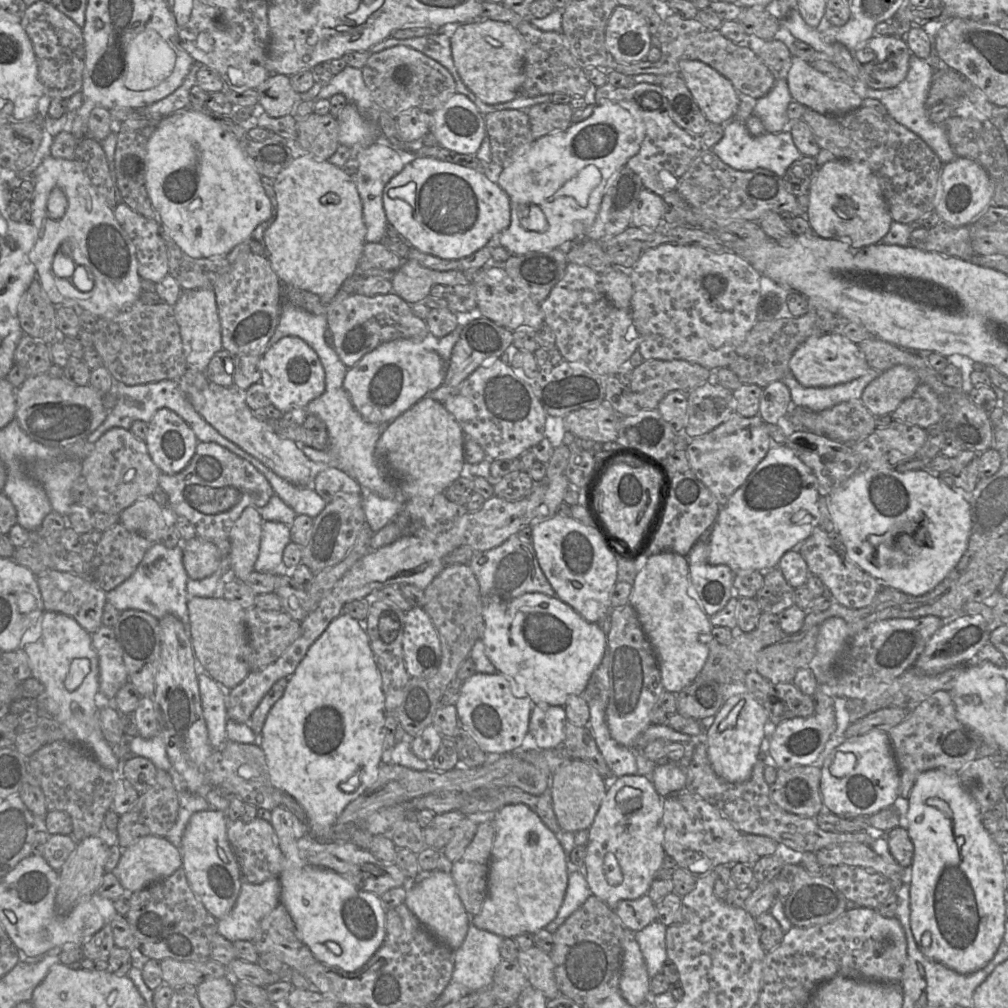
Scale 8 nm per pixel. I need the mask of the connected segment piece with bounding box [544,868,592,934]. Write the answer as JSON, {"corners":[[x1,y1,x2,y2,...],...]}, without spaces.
{"corners":[[570,868,568,885,563,903,555,919,544,929,553,934,591,895,592,893,586,882,582,869]]}

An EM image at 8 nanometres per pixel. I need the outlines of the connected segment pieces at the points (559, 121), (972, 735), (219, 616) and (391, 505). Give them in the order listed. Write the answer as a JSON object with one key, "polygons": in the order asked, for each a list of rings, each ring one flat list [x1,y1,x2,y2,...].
{"polygons":[[[544,102,527,110,534,139,566,130,572,124,574,109,569,104]],[[945,690,935,692,910,709,907,717,887,734,900,772,899,795,906,799,919,774,932,769,957,772,977,758,978,748,983,741,981,735,957,719,953,700,949,691]],[[188,594,187,609,193,652,202,667,217,683,229,689,240,684,251,672,245,610,224,598,191,597]],[[363,491,362,507,366,525,373,533,392,521,402,509,403,503,397,499,383,498,372,491]]]}

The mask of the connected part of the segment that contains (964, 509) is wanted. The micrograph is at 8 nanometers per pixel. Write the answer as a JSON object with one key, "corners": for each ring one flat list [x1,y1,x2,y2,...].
{"corners":[[865,464,850,479,831,495,828,499,828,508,838,527,838,532,846,546,849,558,855,562,862,570,877,579,883,587,896,589,900,592,922,596,932,591,945,577,957,566,960,559,967,550,972,529,971,506,966,496,950,488,940,477,938,471,907,471,899,472,895,467,888,464]]}

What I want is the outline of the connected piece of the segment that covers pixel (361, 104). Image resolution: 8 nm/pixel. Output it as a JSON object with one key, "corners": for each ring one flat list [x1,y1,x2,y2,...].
{"corners":[[346,66,340,73,333,75,330,82,318,93,315,102,319,99,330,99,335,94,343,94,363,117,378,126,380,108,363,80,361,69]]}

